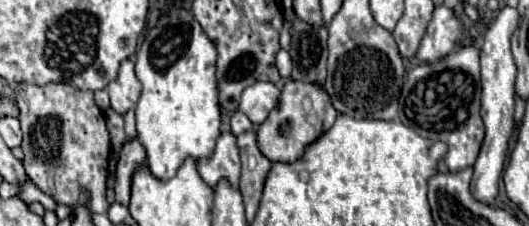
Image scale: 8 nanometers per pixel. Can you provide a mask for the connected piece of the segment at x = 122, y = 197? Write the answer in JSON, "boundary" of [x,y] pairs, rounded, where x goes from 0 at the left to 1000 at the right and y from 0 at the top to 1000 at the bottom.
{"boundary":[[[261,615],[234,633],[231,677],[227,677],[227,712],[223,712],[223,748],[219,748],[219,827],[216,827],[219,898],[242,916],[250,774],[268,739],[272,712],[276,712],[276,668]]]}

